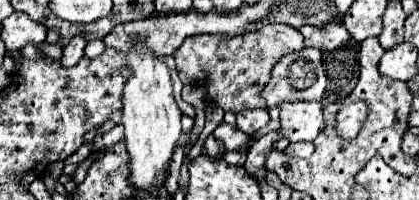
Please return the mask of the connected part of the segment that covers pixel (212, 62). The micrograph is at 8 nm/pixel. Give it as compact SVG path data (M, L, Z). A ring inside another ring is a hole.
M266 24L258 32L248 32L240 36L226 34L202 34L190 36L184 40L182 48L174 52L178 76L184 82L204 84L212 102L216 102L222 110L232 110L234 114L244 108L256 110L266 108L260 92L270 78L270 70L274 64L288 52L298 52L304 48L302 34L286 24Z

